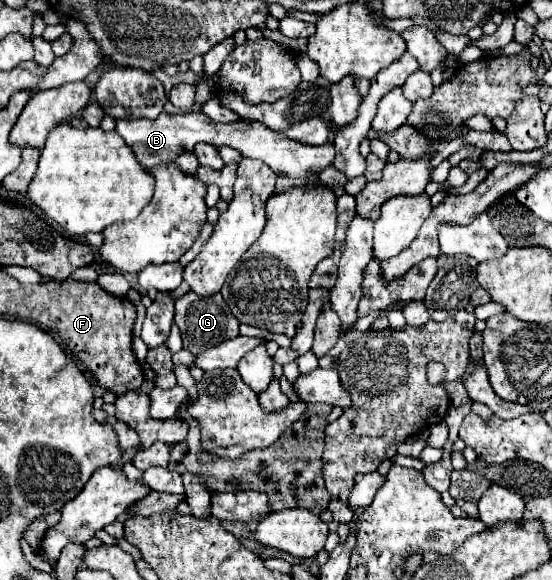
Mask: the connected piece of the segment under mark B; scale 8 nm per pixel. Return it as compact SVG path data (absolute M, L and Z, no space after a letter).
M162 112L154 120L116 120L116 132L126 140L126 144L132 148L134 156L140 160L144 168L152 168L156 164L170 164L174 162L180 154L192 152L194 144L206 142L214 146L232 146L244 156L254 156L262 162L266 162L276 174L288 174L292 178L302 178L310 186L316 186L316 180L308 176L308 170L316 172L318 176L326 166L334 162L334 146L332 144L322 144L322 146L308 146L308 144L298 144L296 140L290 140L288 136L282 136L278 132L272 132L260 122L248 122L248 120L238 120L230 124L220 124L210 120L202 112L188 112L188 114L166 114Z

